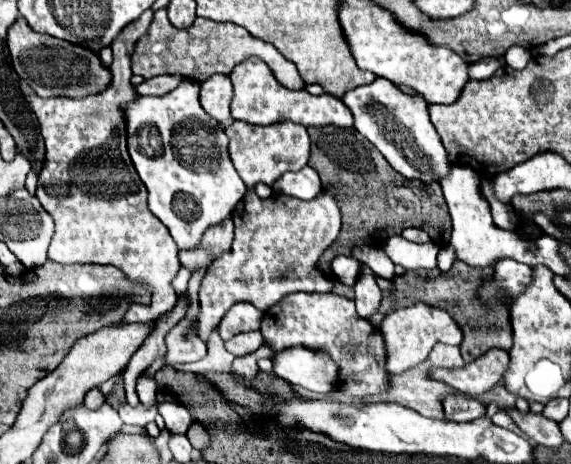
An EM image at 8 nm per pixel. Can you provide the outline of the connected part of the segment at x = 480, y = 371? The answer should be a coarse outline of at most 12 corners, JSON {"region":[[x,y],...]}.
{"region":[[493,348],[431,378],[479,396],[503,380],[509,352]]}

